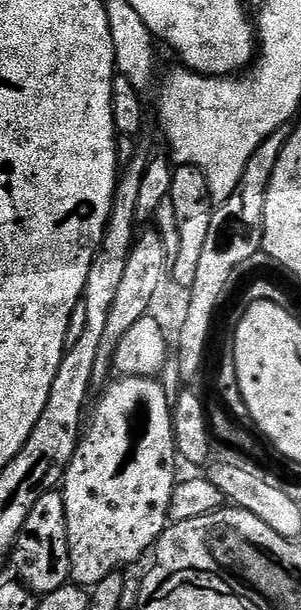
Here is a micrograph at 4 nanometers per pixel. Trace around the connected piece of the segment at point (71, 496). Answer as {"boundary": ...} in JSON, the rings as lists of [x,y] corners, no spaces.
{"boundary":[[[147,377],[114,379],[100,393],[101,401],[92,405],[87,427],[63,477],[63,495],[67,506],[67,546],[71,558],[69,579],[86,590],[93,589],[112,572],[124,569],[124,564],[131,563],[140,552],[148,548],[150,551],[171,523],[169,507],[179,483],[179,457],[173,437],[171,396],[165,393],[159,381]]]}

